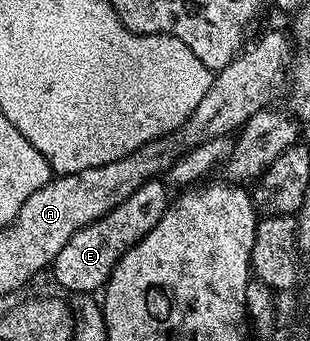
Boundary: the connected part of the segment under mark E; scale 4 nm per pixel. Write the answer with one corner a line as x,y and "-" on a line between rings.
153,179
142,183
128,198
89,225
82,227
62,251
52,260
50,273
64,289
70,289
75,295
92,295
103,290
108,284
108,276
130,247
134,247
162,219
170,204
169,186
163,180

